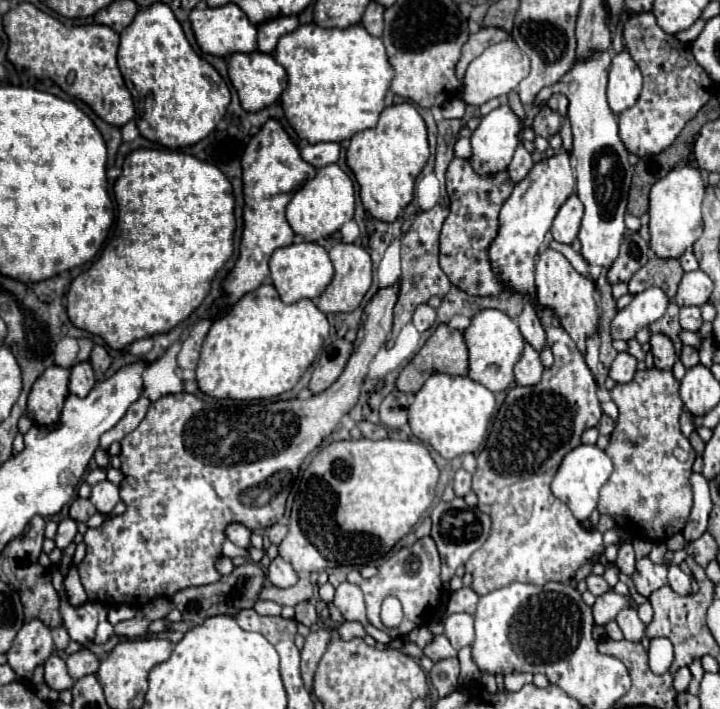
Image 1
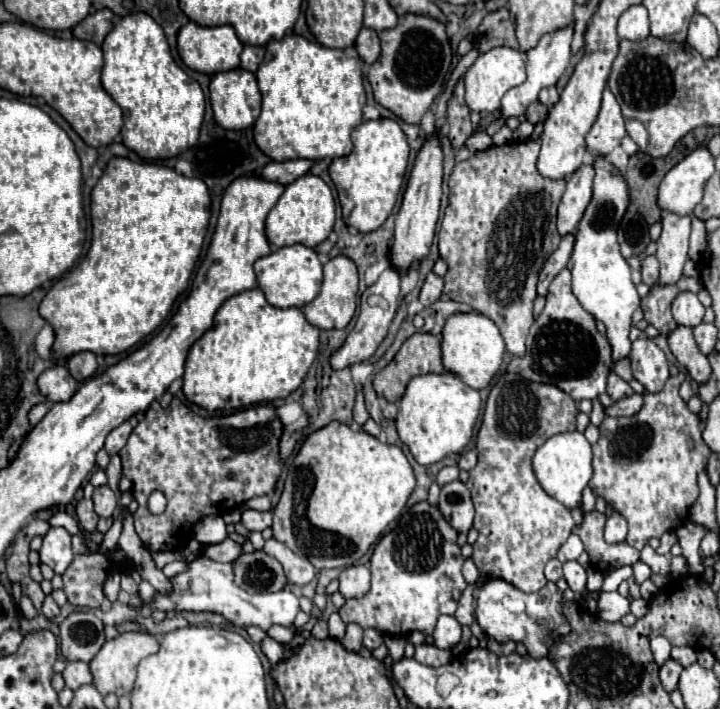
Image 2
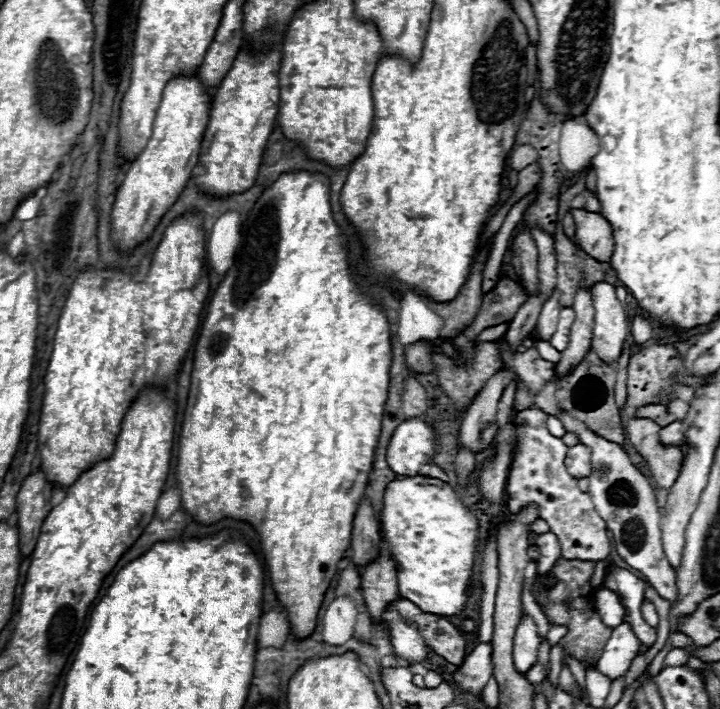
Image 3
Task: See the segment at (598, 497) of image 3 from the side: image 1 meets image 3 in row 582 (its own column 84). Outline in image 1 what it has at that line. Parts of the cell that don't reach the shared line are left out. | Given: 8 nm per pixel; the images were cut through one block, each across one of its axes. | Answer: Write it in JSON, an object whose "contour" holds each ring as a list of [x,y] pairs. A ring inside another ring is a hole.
{"contour":[[[80,650],[68,656],[66,666],[68,666],[68,674],[72,676],[72,680],[78,680],[86,674],[96,674],[98,670],[98,658],[90,652],[90,650]]]}

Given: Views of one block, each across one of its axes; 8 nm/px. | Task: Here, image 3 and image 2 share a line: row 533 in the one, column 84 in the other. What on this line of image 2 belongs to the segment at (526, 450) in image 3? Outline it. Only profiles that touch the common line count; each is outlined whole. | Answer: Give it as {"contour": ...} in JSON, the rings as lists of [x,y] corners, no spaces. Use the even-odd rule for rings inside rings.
{"contour":[[[76,554],[62,574],[68,602],[80,608],[100,608],[102,586],[110,568],[112,564],[104,554]]]}

